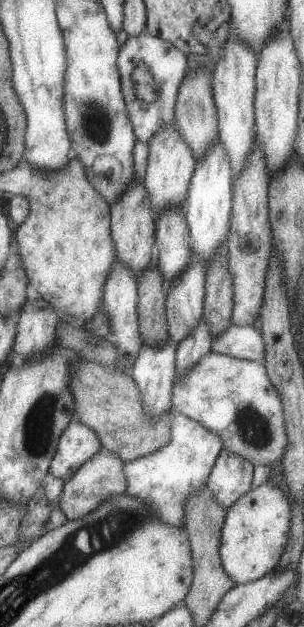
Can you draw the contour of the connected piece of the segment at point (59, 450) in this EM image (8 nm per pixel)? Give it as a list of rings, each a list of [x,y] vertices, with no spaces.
[[[73,419],[57,440],[55,453],[49,465],[49,473],[55,478],[69,480],[83,462],[87,462],[101,443],[91,428]]]

